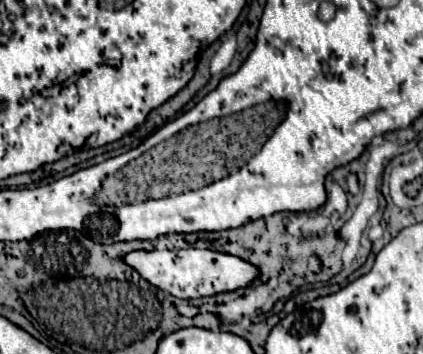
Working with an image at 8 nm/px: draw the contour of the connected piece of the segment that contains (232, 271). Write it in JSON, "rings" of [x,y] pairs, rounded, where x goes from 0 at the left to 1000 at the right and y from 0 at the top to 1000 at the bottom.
{"rings":[[[496,703],[359,709],[359,715],[312,709],[293,726],[293,737],[307,754],[317,754],[350,799],[421,845],[468,845],[468,839],[501,839],[515,828],[544,828],[572,811],[591,811],[600,788],[615,782],[615,766],[596,743]]]}

